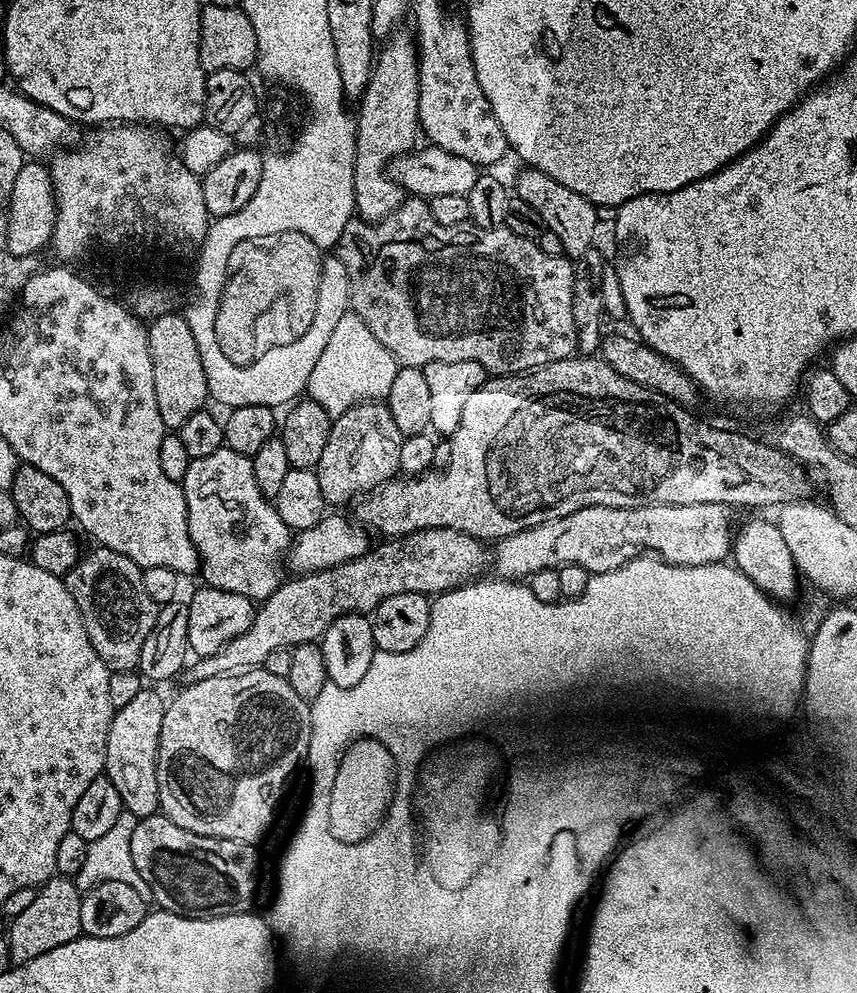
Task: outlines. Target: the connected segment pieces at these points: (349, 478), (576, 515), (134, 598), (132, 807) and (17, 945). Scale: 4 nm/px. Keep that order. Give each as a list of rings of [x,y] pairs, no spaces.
[[[376,398],[361,400],[335,417],[326,446],[322,446],[322,458],[318,458],[314,469],[325,501],[329,505],[344,504],[355,496],[363,497],[377,485],[395,477],[400,472],[398,457],[402,455],[404,440],[387,403]]]
[[[718,501],[686,502],[685,504],[677,504],[675,502],[628,502],[628,503],[625,503],[623,506],[621,506],[620,504],[586,504],[583,506],[573,507],[573,509],[574,509],[573,512],[564,512],[561,514],[561,516],[552,516],[552,515],[556,515],[556,514],[545,515],[545,516],[548,516],[545,518],[545,520],[537,519],[535,522],[532,522],[532,523],[537,522],[537,524],[532,524],[529,526],[529,528],[517,527],[515,530],[509,531],[507,534],[501,535],[499,537],[499,539],[497,539],[495,541],[495,543],[497,543],[496,544],[496,552],[495,552],[495,548],[494,548],[494,560],[495,560],[495,556],[496,556],[496,568],[498,571],[500,571],[497,573],[499,573],[499,575],[501,577],[504,577],[504,578],[527,578],[528,575],[531,574],[531,572],[537,572],[537,570],[540,568],[546,568],[549,566],[559,566],[561,564],[581,564],[582,567],[588,569],[589,573],[595,574],[598,572],[605,572],[606,570],[610,570],[611,568],[616,568],[619,566],[619,564],[625,564],[625,562],[627,560],[632,560],[633,557],[639,556],[639,555],[647,553],[647,552],[658,555],[658,556],[663,556],[665,560],[669,560],[669,562],[672,564],[712,564],[715,562],[723,561],[725,559],[725,557],[727,557],[729,555],[729,553],[731,553],[731,551],[732,551],[732,538],[734,535],[734,523],[732,524],[732,512],[731,511],[733,511],[733,509],[731,507],[729,507],[729,505],[727,505],[727,504],[720,504]]]
[[[99,546],[93,549],[85,556],[83,553],[62,579],[82,614],[86,634],[94,650],[98,650],[98,658],[102,658],[109,672],[133,670],[140,663],[142,642],[146,642],[146,634],[154,626],[158,605],[142,586],[142,570],[126,554]]]
[[[144,686],[130,698],[130,702],[126,702],[126,706],[112,713],[104,751],[104,772],[110,782],[114,782],[114,790],[118,790],[123,811],[137,818],[157,815],[160,807],[156,751],[165,707],[165,701],[160,701],[159,694]]]
[[[61,874],[53,875],[36,888],[34,902],[30,902],[22,914],[11,917],[9,924],[12,925],[6,929],[8,953],[12,955],[13,965],[25,964],[28,960],[38,958],[38,954],[46,954],[46,950],[54,950],[54,946],[62,946],[81,935],[81,895],[75,879]]]

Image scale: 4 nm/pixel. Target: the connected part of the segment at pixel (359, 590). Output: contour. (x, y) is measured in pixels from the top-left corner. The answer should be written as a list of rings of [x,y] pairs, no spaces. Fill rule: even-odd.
[[[416,528],[404,536],[393,536],[380,543],[384,544],[369,547],[363,556],[332,568],[285,579],[278,590],[253,611],[248,628],[223,646],[223,667],[236,670],[241,666],[260,666],[275,648],[291,649],[297,644],[319,641],[337,616],[345,612],[371,613],[382,598],[395,592],[449,592],[479,577],[484,559],[490,556],[481,537],[453,528]]]

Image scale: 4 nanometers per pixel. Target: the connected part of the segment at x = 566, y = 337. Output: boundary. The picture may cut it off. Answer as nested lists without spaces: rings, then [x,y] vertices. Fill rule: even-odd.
[[[406,198],[391,214],[383,216],[378,221],[369,222],[363,218],[353,218],[342,230],[338,255],[346,266],[351,311],[355,312],[358,318],[362,318],[362,322],[366,322],[370,334],[374,334],[374,338],[378,338],[378,342],[382,342],[385,350],[403,367],[423,368],[435,360],[438,362],[473,360],[482,365],[485,373],[493,377],[510,376],[543,368],[545,364],[552,364],[555,360],[569,359],[577,351],[574,322],[576,270],[573,261],[565,255],[546,254],[546,250],[538,247],[535,240],[522,238],[509,228],[503,226],[479,228],[471,222],[458,226],[444,226],[442,222],[438,222],[438,218],[434,218],[427,199]]]

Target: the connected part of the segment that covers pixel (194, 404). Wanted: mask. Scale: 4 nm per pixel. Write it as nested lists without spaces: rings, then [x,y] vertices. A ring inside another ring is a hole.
[[[168,312],[165,316],[148,324],[148,341],[150,342],[150,362],[154,366],[154,398],[158,398],[158,414],[162,414],[165,429],[178,430],[194,413],[209,403],[206,386],[206,370],[202,370],[202,354],[198,354],[198,342],[194,342],[194,334],[190,334],[190,326],[183,315]]]

